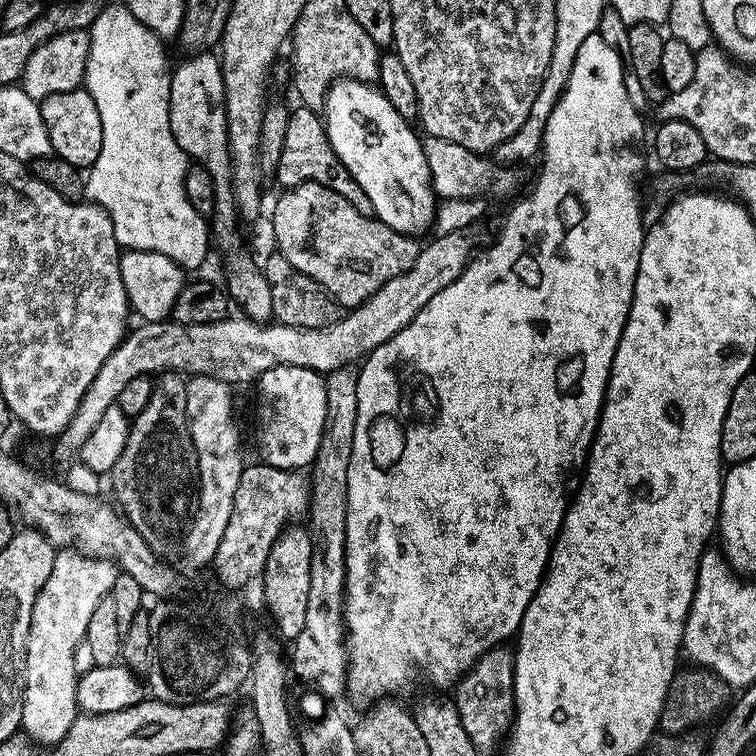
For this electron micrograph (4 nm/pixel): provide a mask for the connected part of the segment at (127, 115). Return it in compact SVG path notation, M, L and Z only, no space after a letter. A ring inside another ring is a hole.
M128 8L125 12L108 12L108 16L104 16L104 20L100 20L100 24L94 22L91 26L96 30L96 48L90 48L88 51L86 70L84 71L84 88L90 94L90 98L94 98L94 106L98 107L98 114L102 121L102 150L98 150L98 158L92 163L92 167L87 169L84 190L87 199L91 203L108 211L108 217L114 226L114 238L120 243L121 249L146 250L147 252L166 254L166 258L170 258L185 270L200 268L204 264L204 259L208 256L210 224L203 215L200 215L198 210L194 210L194 206L190 204L190 200L186 196L184 179L190 167L190 158L182 150L182 146L178 146L178 142L170 130L169 102L170 86L172 85L172 68L170 67L170 63L168 64L167 56L164 54L165 41L157 36L152 29L146 27L146 25L140 28L142 22L132 24L132 20L128 20L129 13L130 10ZM116 36L128 36L128 40L120 40L120 44L116 44Z

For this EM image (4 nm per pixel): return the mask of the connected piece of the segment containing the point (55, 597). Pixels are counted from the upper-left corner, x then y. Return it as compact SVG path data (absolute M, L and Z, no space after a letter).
M75 550L57 551L50 578L46 578L46 586L42 586L34 602L26 646L26 686L20 722L33 741L54 746L63 740L75 722L78 715L75 651L84 643L94 606L111 593L117 574L116 564L109 559L85 558Z

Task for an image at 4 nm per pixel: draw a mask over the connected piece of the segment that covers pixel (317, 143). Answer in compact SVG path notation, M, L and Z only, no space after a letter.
M300 106L291 113L274 180L284 190L305 184L307 180L315 180L318 184L325 184L330 190L341 192L352 203L354 210L367 213L372 211L370 198L358 186L358 182L354 182L352 175L344 169L342 162L334 154L330 138L324 129L324 121L311 108Z

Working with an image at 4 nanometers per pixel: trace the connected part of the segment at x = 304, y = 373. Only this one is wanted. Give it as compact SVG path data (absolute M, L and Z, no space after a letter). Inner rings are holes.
M274 366L266 370L258 379L260 393L256 396L256 416L260 419L260 456L263 463L275 468L304 470L309 467L318 454L322 441L323 426L326 424L327 398L325 377L314 370L302 366Z

